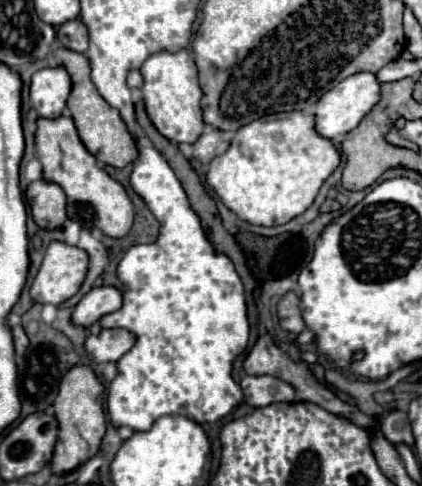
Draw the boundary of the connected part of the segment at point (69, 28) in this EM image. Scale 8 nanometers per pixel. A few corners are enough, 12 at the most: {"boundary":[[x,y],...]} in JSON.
{"boundary":[[70,20],[56,30],[58,42],[74,52],[88,50],[88,28]]}

